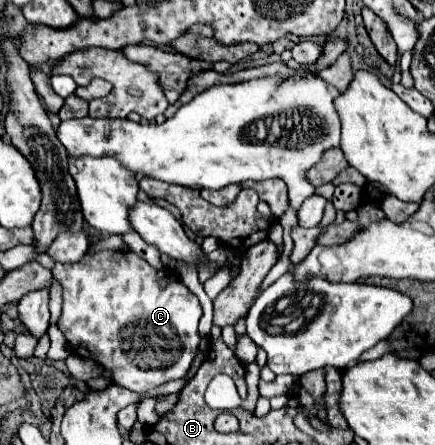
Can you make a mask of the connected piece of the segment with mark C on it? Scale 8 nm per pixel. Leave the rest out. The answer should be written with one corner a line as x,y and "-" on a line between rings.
100,251
96,255
86,255
78,263
56,265
52,275
64,289
58,329
64,333
74,355
98,361
108,373
112,373
116,385
140,395
186,375
194,355
198,353
198,321
202,317
202,307
198,297
182,281
154,269
132,251

